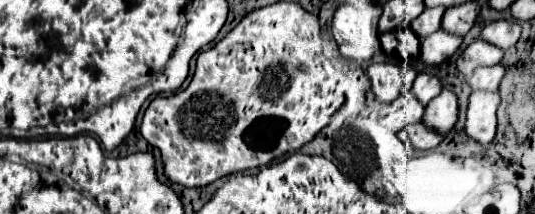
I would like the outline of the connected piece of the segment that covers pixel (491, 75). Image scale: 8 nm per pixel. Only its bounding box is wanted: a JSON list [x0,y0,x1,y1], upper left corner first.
[467,63,505,91]

